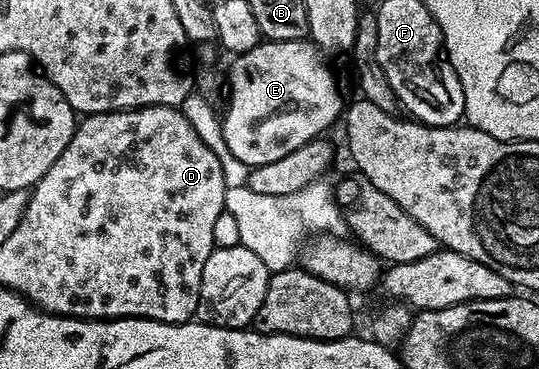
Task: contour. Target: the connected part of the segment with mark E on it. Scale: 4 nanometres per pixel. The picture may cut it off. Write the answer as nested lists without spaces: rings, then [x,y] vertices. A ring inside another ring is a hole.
[[[263,39],[252,50],[233,57],[234,65],[228,68],[228,101],[226,113],[221,113],[222,132],[228,150],[247,164],[249,169],[264,166],[264,162],[276,162],[292,150],[300,150],[310,140],[317,140],[325,128],[339,123],[344,112],[342,92],[334,72],[325,64],[323,53],[309,39],[268,40]]]

